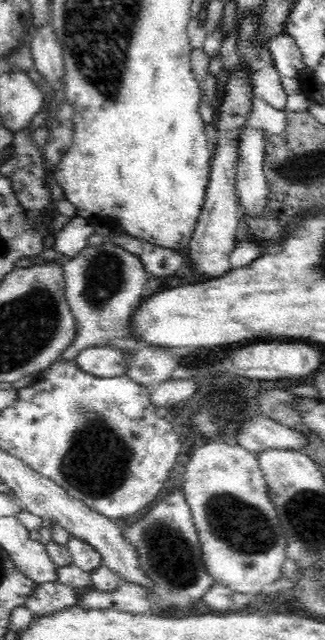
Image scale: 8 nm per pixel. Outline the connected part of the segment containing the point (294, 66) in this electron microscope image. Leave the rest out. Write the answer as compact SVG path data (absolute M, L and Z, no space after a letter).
M280 32L269 39L267 43L270 58L274 60L274 67L282 77L298 78L304 70L305 63L302 52L296 40L287 32Z

